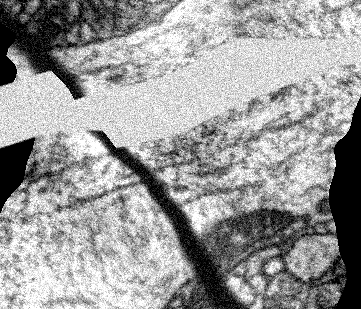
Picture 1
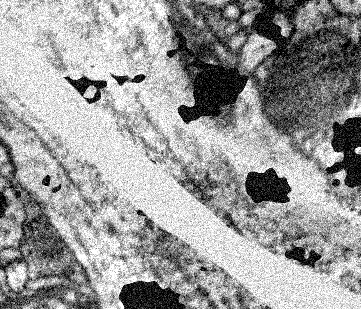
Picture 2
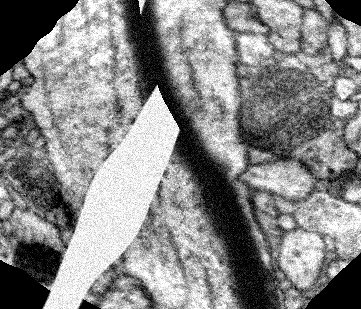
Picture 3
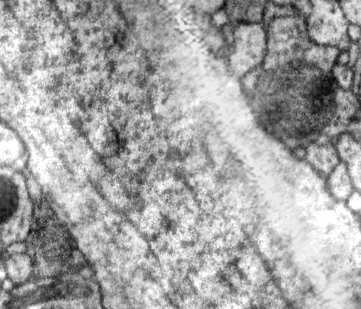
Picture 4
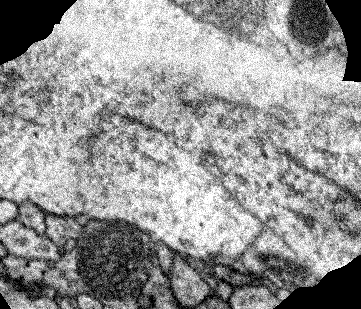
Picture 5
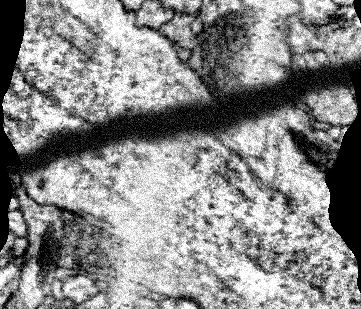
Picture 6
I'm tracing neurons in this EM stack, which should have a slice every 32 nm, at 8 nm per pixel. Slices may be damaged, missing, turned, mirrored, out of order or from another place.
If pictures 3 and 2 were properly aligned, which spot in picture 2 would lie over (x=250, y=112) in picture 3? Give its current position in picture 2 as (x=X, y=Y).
(x=284, y=113)

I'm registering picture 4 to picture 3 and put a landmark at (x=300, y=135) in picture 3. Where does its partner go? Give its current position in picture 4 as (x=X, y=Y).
(x=285, y=71)

